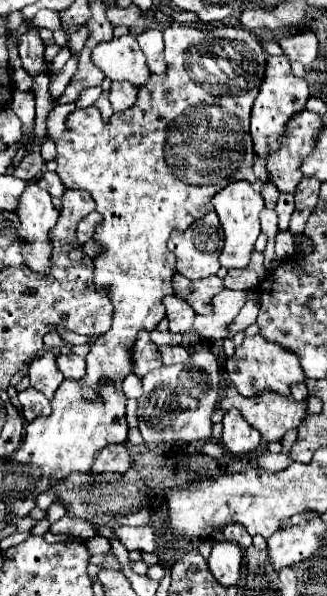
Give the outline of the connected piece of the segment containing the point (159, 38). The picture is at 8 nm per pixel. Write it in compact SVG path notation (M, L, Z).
M147 29L137 35L137 43L143 49L147 57L147 65L153 73L163 73L165 71L165 61L163 61L163 33L159 29Z

